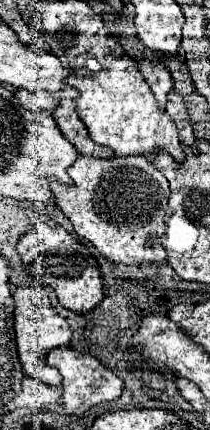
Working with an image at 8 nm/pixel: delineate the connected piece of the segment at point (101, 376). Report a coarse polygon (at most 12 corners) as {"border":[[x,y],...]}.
{"border":[[57,348],[63,406],[83,414],[121,396],[123,382],[97,358]]}

